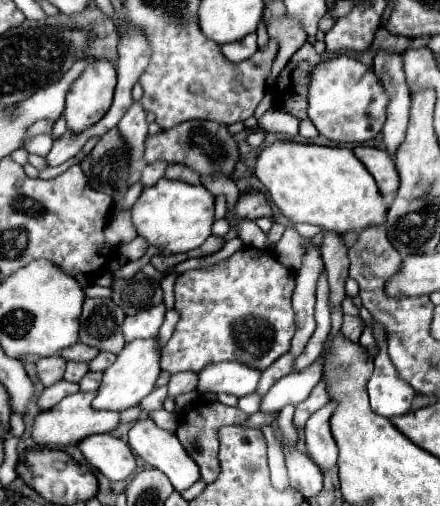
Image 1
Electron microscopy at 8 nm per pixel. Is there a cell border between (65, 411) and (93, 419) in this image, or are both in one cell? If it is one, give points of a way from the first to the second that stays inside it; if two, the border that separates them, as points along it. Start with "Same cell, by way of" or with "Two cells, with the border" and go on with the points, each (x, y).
Same cell, by way of (77, 419)

